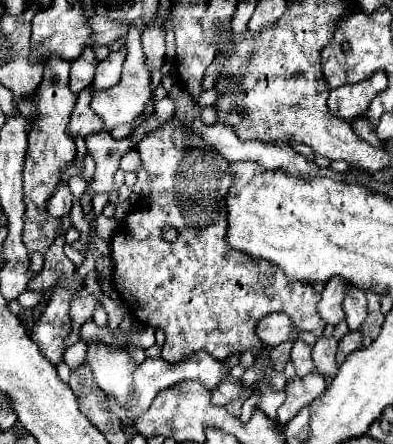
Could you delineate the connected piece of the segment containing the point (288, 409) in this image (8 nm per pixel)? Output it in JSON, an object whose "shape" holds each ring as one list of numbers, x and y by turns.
{"shape":[[308,373,308,377,294,377,290,383,286,383,286,401,278,409,278,423,286,425,304,405,312,403,316,397,320,397,326,389,324,375,320,373]]}

